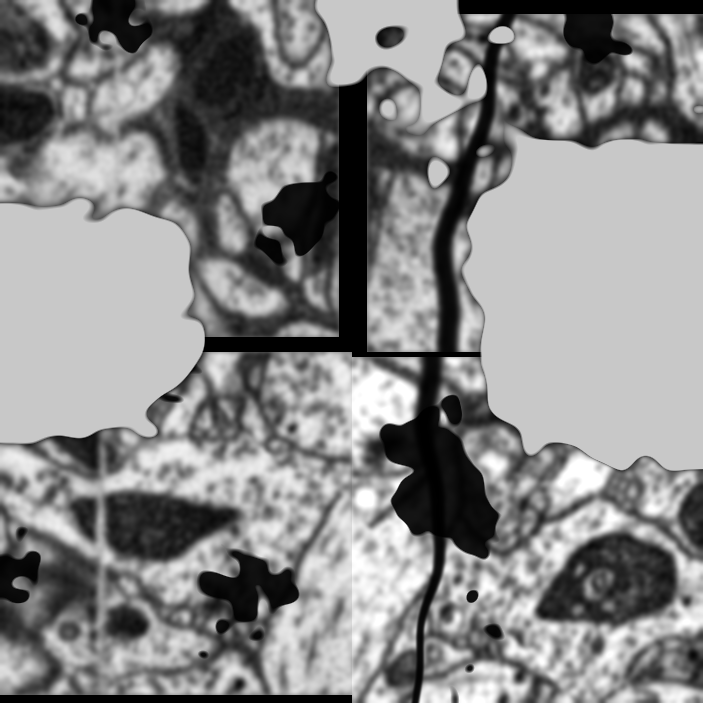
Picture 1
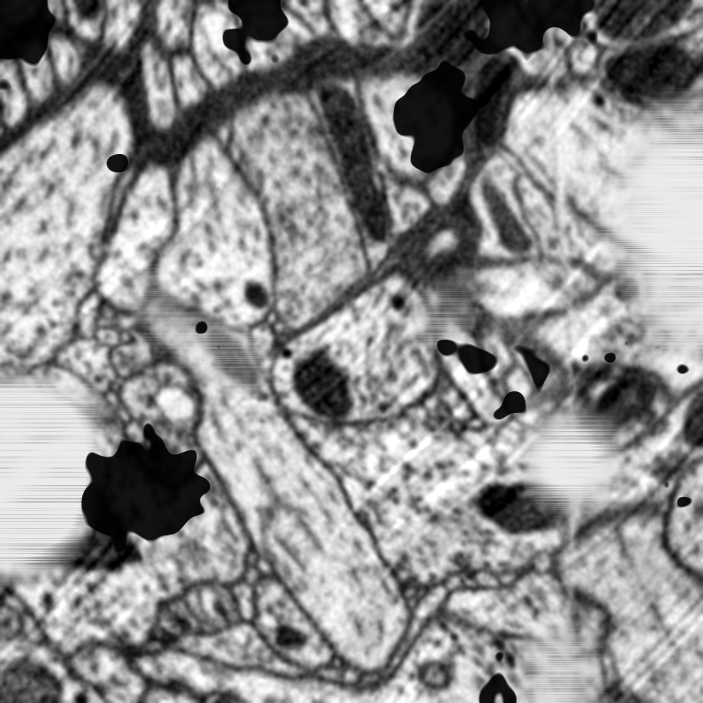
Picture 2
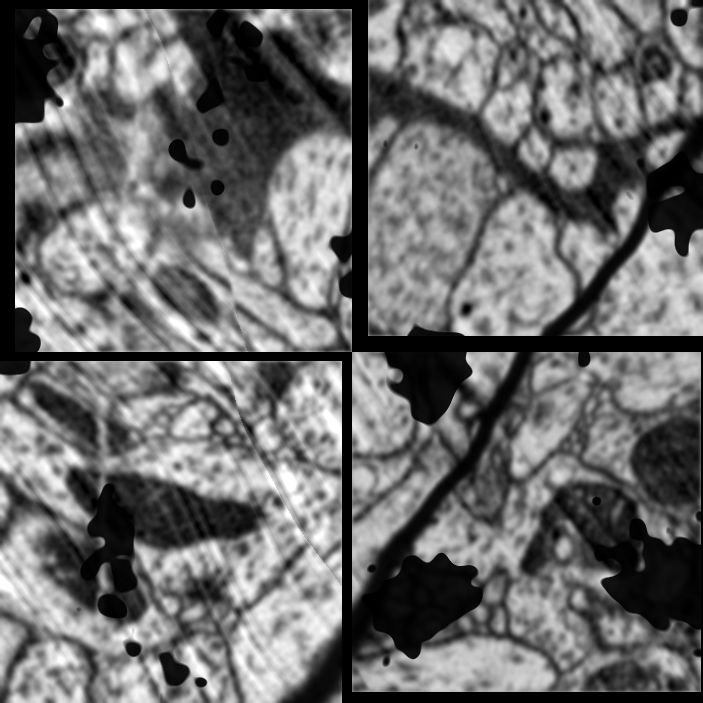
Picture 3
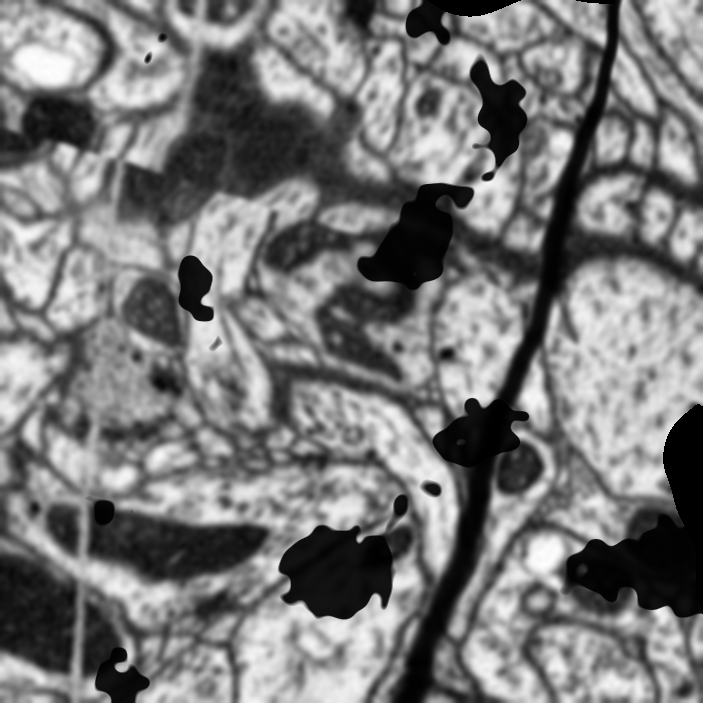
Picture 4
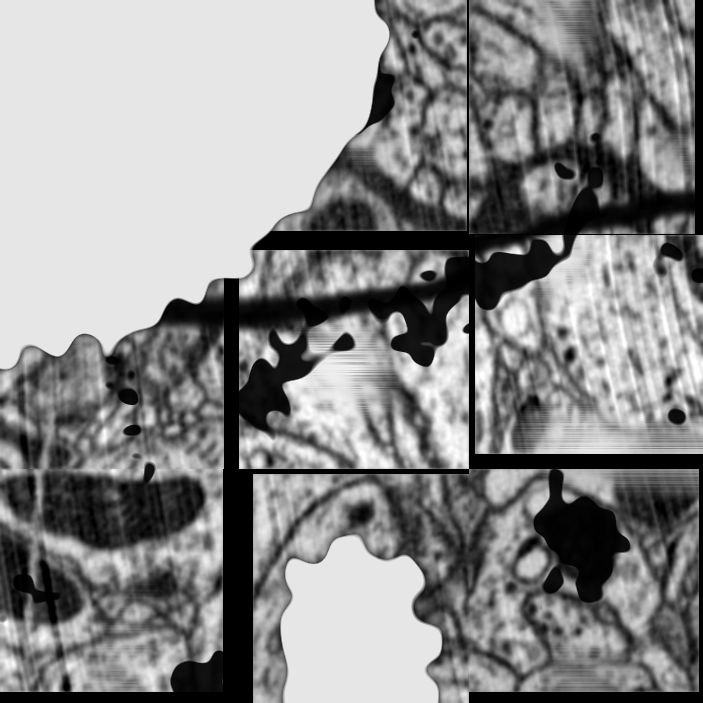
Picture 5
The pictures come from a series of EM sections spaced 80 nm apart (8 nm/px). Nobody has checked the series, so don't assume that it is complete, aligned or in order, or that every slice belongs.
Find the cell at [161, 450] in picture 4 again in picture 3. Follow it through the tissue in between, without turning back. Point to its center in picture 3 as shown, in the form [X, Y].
[193, 424]

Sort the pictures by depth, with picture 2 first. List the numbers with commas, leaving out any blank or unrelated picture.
2, 1, 3, 5, 4

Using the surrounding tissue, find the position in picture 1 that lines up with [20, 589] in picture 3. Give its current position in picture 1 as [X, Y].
[16, 620]

